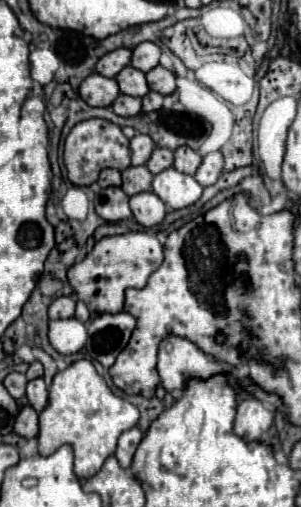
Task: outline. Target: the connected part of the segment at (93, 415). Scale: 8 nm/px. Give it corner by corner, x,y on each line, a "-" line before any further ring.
88,359
74,361
64,371
54,375
50,387
50,405
40,413
40,455
52,455
58,447
72,445
74,473
88,479
98,473
106,457
116,451
120,433
136,427
138,419
140,411
130,401
114,395

